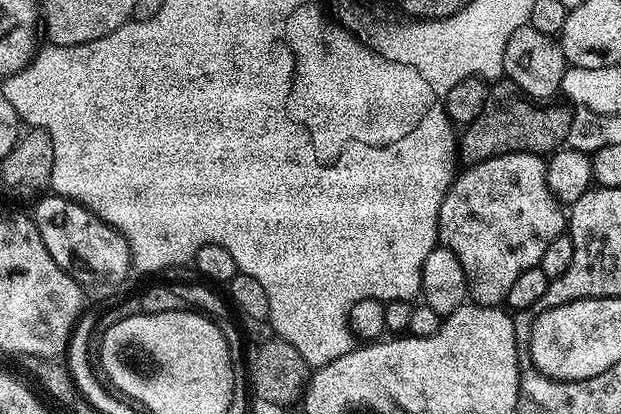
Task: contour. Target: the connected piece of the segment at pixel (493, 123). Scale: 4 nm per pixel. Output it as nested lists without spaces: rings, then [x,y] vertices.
[[[501,78],[495,81],[488,89],[486,106],[482,106],[482,114],[478,114],[478,118],[474,118],[474,122],[470,122],[459,133],[459,163],[471,166],[511,152],[555,152],[565,143],[570,133],[573,115],[573,109],[567,103],[556,103],[533,100],[513,80]]]

